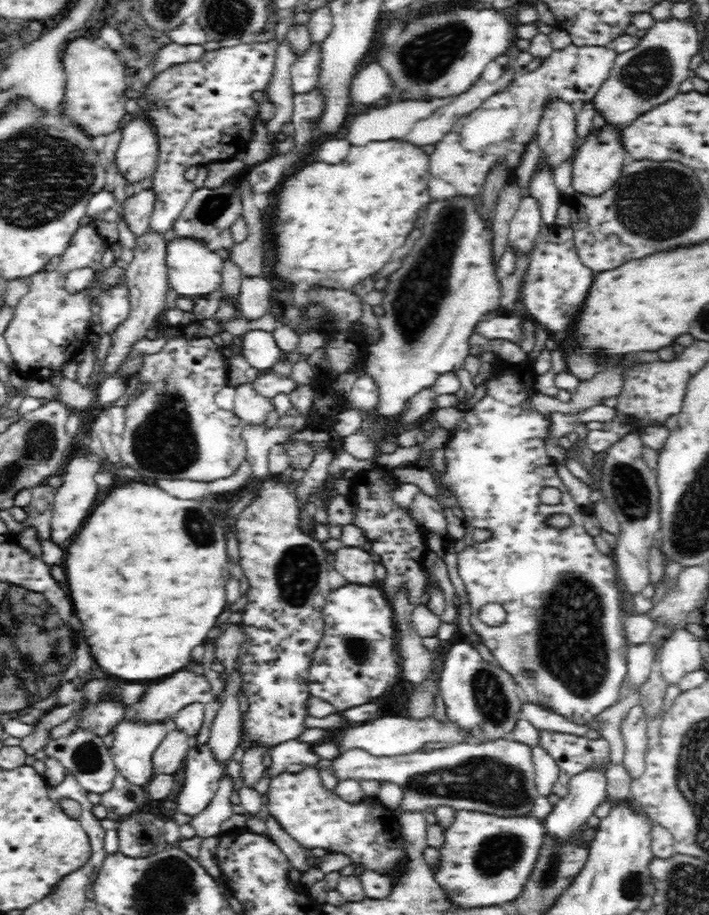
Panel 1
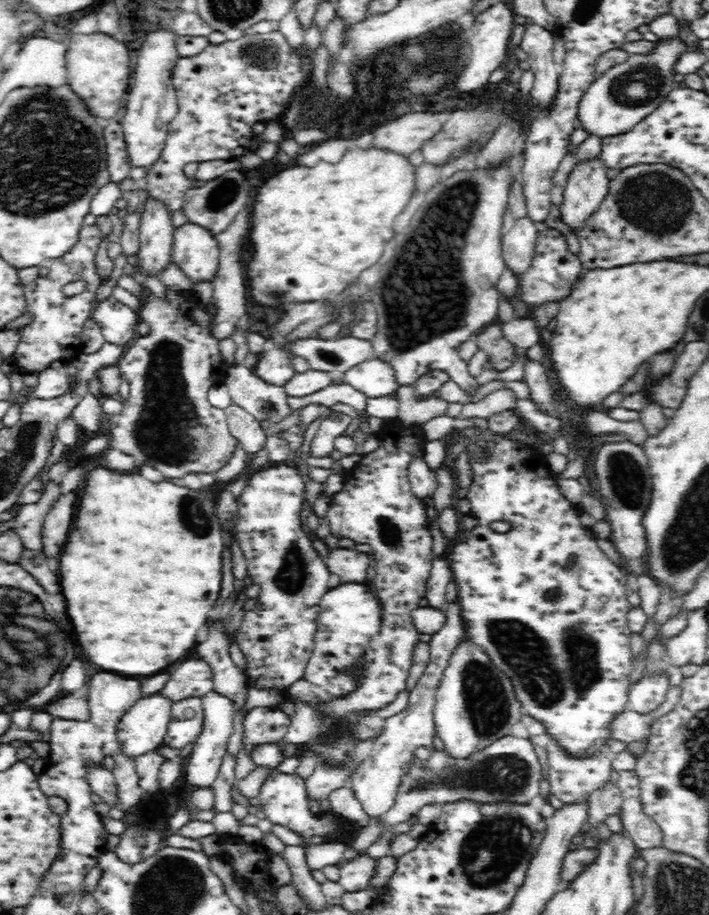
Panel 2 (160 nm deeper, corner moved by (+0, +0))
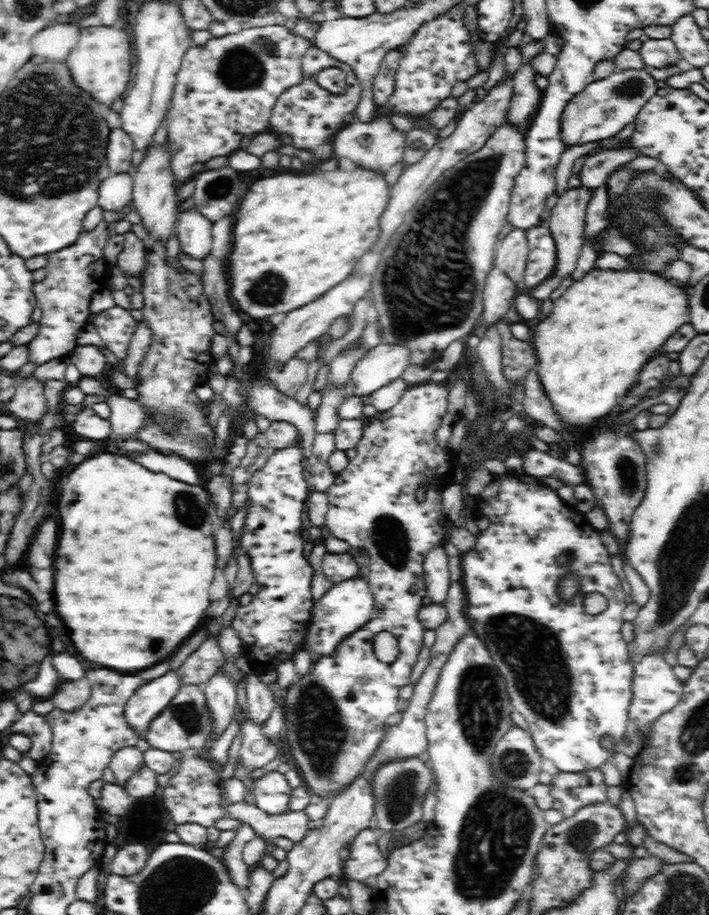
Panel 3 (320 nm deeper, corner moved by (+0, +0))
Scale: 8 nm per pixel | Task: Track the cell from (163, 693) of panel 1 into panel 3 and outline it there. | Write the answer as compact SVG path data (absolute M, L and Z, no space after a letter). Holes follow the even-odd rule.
M205 640L208 642L202 642L196 652L192 652L178 668L177 676L182 685L200 687L202 684L208 684L225 661L217 640Z

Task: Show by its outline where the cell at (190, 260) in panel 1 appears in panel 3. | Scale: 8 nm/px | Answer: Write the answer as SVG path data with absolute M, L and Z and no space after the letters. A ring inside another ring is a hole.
M193 208L177 215L175 235L180 242L181 254L193 260L204 261L212 252L212 222Z

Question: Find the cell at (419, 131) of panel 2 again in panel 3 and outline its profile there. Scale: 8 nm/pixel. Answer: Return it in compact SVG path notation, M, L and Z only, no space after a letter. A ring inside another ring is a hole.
M376 117L370 122L356 120L348 123L345 129L338 131L329 140L335 155L346 156L356 165L387 171L404 160L407 148L406 134L406 131L398 129L388 117Z

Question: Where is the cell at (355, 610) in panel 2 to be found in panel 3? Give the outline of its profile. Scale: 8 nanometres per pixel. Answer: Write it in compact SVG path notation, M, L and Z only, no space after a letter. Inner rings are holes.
M362 575L344 582L335 583L315 604L313 620L308 636L308 654L311 664L330 657L340 648L341 643L358 633L372 621L374 614L374 595Z

